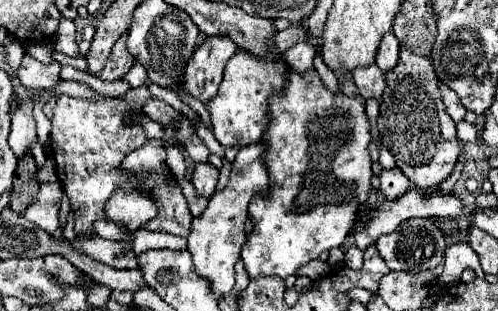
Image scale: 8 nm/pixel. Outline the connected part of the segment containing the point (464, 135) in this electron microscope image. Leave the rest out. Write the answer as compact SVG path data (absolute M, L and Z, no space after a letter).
M461 121L456 124L456 133L461 141L476 143L477 130L475 124L468 123L467 121Z

